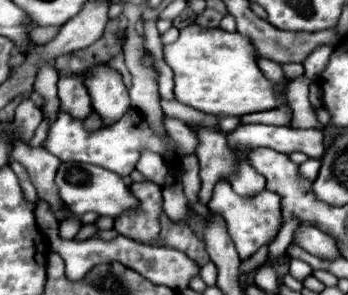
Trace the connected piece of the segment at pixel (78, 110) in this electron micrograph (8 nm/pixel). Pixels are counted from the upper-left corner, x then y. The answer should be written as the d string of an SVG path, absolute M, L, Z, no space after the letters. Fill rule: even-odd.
M60 78L58 80L58 98L60 108L74 116L76 120L82 120L90 114L90 96L86 92L86 86L82 84L82 78Z

